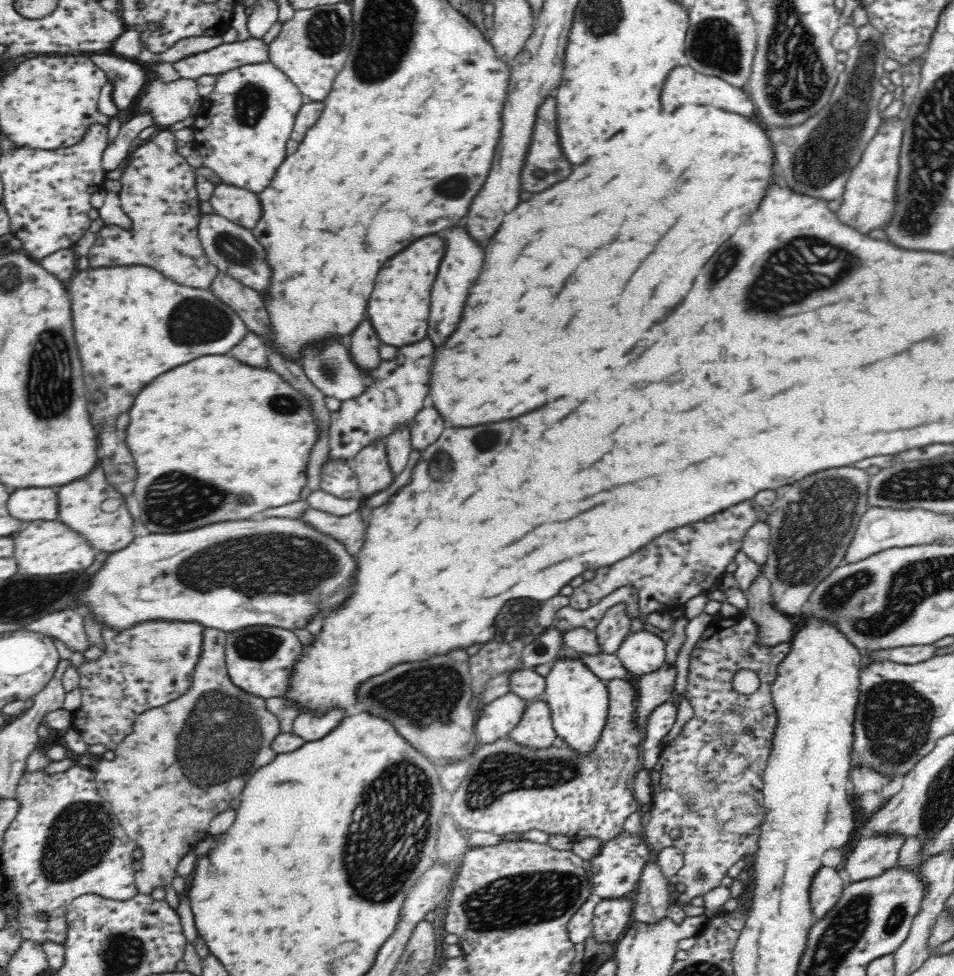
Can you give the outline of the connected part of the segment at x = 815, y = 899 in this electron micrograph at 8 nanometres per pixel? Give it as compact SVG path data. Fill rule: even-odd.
M822 866L812 878L809 899L816 920L832 909L844 892L844 880L838 875L838 869Z

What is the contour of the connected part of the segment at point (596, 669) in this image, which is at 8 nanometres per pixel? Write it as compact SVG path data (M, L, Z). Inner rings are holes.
M560 650L553 660L557 661L560 659L576 659L576 661L582 661L594 675L602 680L630 679L628 669L624 668L622 661L616 654L582 654L581 652Z

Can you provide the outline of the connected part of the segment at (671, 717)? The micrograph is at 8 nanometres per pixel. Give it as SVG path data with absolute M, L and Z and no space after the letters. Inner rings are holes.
M668 701L661 704L648 717L645 724L642 740L642 756L644 756L644 768L649 771L658 762L663 750L662 740L670 732L676 720L677 709Z

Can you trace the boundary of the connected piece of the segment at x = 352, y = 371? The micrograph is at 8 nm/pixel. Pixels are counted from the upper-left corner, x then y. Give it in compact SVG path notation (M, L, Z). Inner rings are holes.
M334 338L318 346L318 350L302 350L302 368L306 376L312 380L312 384L324 393L324 396L331 396L338 400L352 400L360 396L374 381L372 370L362 370L354 364L348 344L342 338Z

